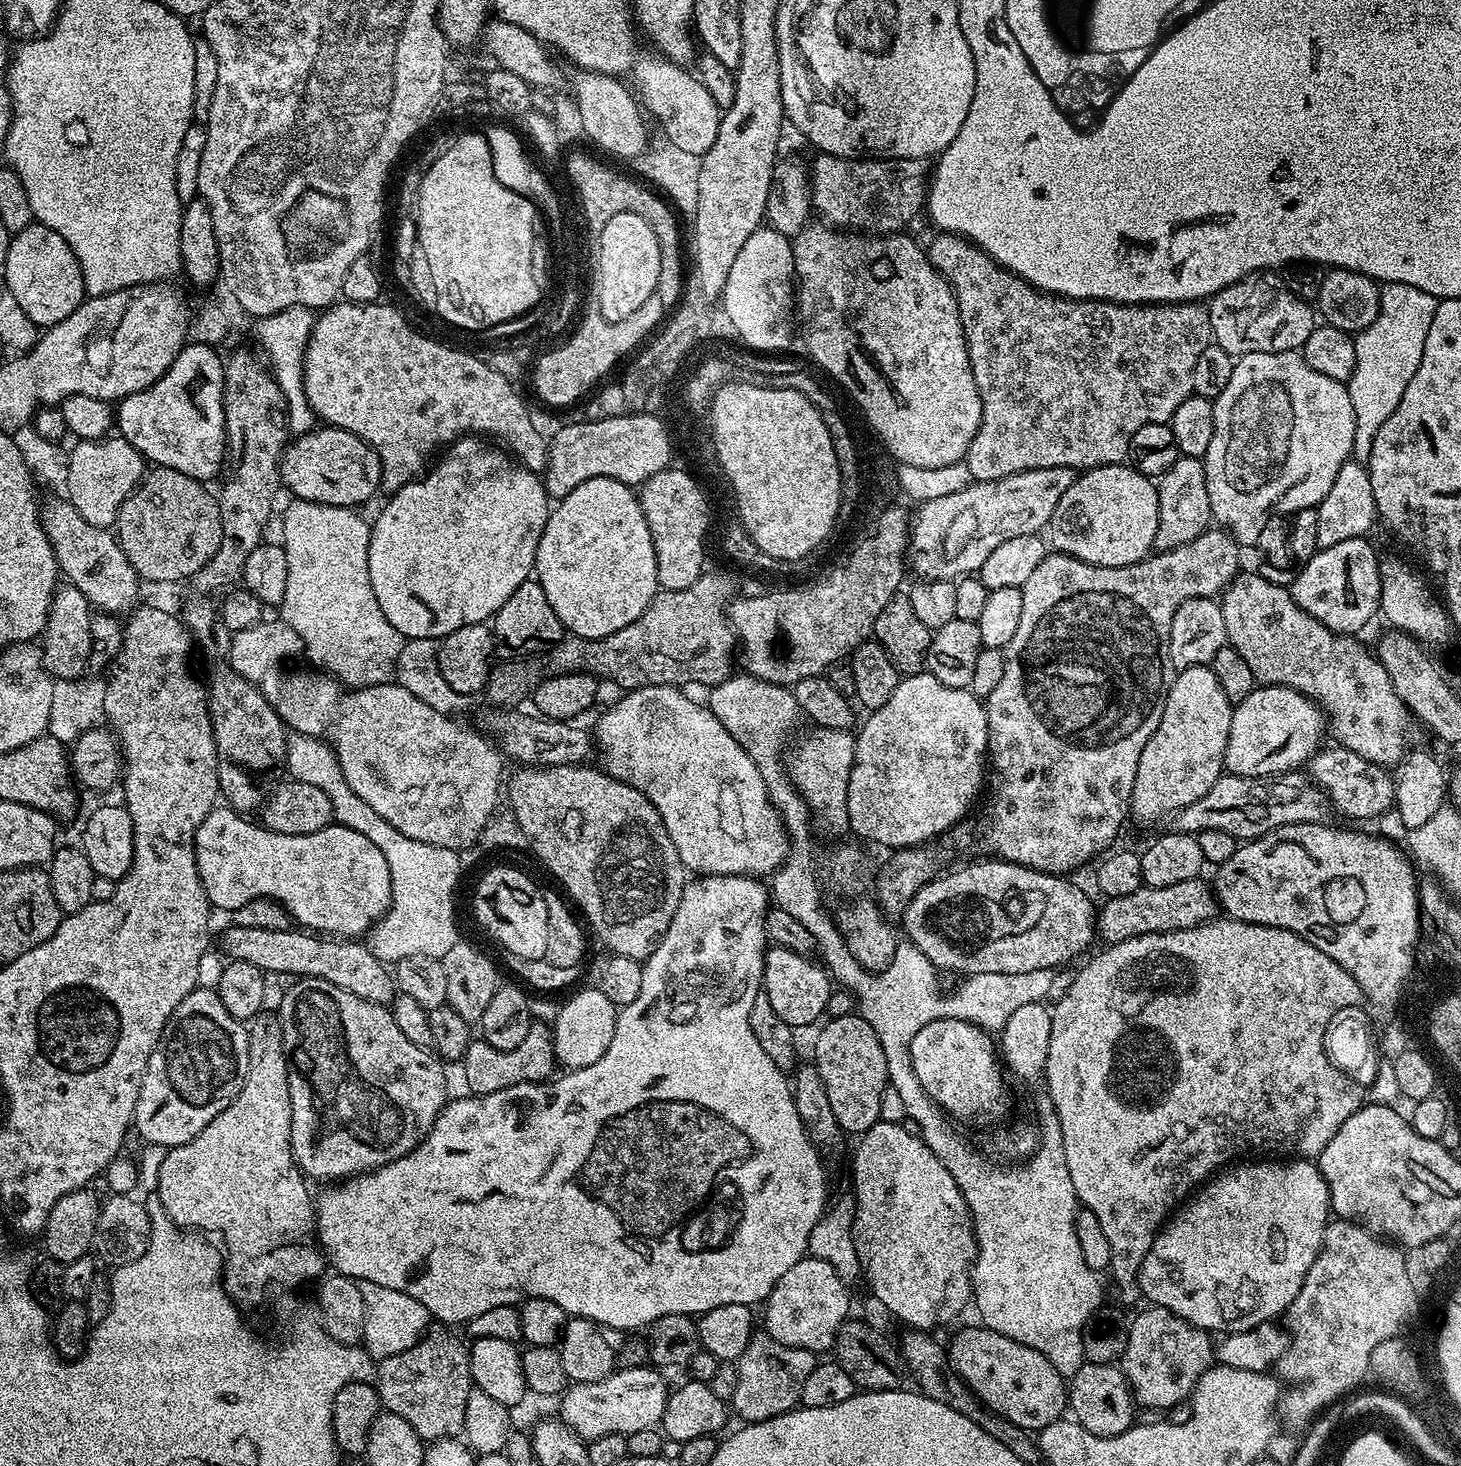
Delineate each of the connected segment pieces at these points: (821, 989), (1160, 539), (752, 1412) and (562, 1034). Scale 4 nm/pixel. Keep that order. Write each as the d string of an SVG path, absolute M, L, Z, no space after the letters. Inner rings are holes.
M772 946L764 953L764 983L762 990L774 1006L774 1014L794 1030L801 1030L827 1013L828 1000L834 991L829 973L811 955L803 956L789 948Z
M1181 456L1159 477L1158 487L1158 534L1156 548L1161 552L1194 542L1213 523L1210 510L1210 494L1206 494L1206 470L1199 456Z
M767 1334L757 1335L748 1343L740 1359L735 1361L738 1386L730 1402L731 1411L735 1415L737 1412L744 1424L757 1424L791 1412L800 1404L802 1386L817 1363L817 1353L798 1346L786 1346Z
M581 987L580 992L573 991L568 1001L556 1012L556 1021L551 1021L550 1052L560 1064L565 1064L565 1069L590 1066L606 1054L611 1040L614 1038L616 1025L617 1006L606 998L600 987ZM576 992L576 993L575 993Z

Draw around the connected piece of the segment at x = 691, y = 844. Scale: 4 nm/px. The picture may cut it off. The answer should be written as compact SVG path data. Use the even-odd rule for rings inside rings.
M648 684L645 688L633 688L625 691L621 695L624 697L613 708L602 713L600 721L597 722L596 728L594 727L594 740L598 745L598 756L600 752L601 758L604 759L604 764L602 763L603 771L613 776L616 780L621 780L630 786L634 786L655 806L658 814L664 820L666 834L670 834L670 842L674 842L674 850L678 850L678 858L682 858L684 867L689 873L696 872L692 874L697 877L771 877L772 873L780 867L780 863L788 856L788 829L784 827L784 819L778 814L778 810L774 810L774 806L766 794L766 785L758 775L758 766L754 766L754 758L750 758L750 754L746 754L746 750L742 750L742 746L732 737L730 730L726 730L726 726L722 726L722 722L718 722L718 718L714 718L714 714L707 706L701 701L699 704L698 701L691 700L684 692L687 691L670 684Z

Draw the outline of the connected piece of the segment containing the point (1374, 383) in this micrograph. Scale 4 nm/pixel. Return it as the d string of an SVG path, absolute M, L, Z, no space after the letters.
M1402 282L1384 284L1380 289L1380 309L1378 318L1370 322L1366 330L1355 333L1354 374L1347 380L1350 403L1354 405L1354 446L1351 459L1366 462L1374 446L1374 434L1382 430L1382 425L1402 402L1410 378L1422 362L1422 350L1426 350L1426 334L1430 334L1430 322L1434 322L1434 310L1438 298Z

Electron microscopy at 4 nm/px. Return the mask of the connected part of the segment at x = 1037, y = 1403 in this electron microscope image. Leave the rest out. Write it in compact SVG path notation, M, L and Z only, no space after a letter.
M983 1326L964 1328L947 1345L948 1361L953 1370L963 1378L964 1385L973 1392L981 1404L995 1416L1010 1421L1014 1426L1022 1426L1029 1430L1041 1430L1050 1426L1065 1415L1068 1403L1065 1377L1050 1366L1050 1362L1038 1350L1030 1350L1030 1346L1022 1346L1022 1342L1014 1342L1014 1338L1006 1338L1006 1334L998 1334Z

